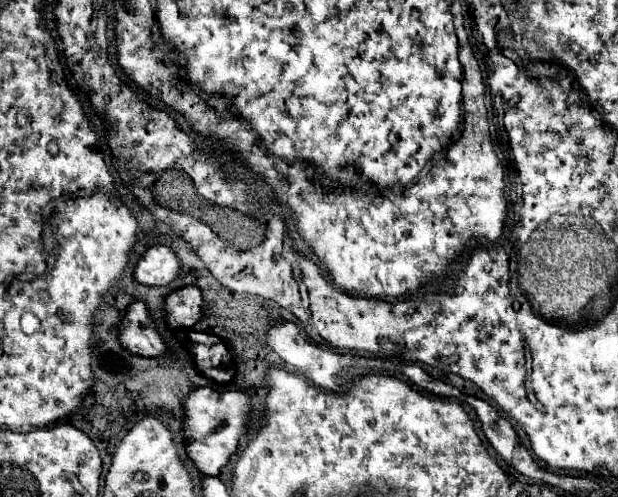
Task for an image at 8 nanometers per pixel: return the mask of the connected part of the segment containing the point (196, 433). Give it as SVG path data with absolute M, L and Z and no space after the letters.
M197 388L185 400L185 438L187 454L205 476L219 476L221 468L235 454L239 440L247 434L251 422L251 400L245 392L217 392Z

